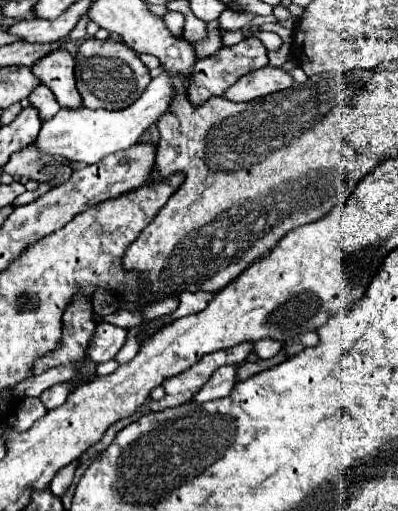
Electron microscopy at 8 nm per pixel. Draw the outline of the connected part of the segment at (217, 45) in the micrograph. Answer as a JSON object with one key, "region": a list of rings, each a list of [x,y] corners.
{"region":[[[210,21],[206,23],[206,31],[208,35],[200,41],[194,41],[194,51],[196,51],[196,59],[204,59],[208,55],[218,53],[218,49],[222,49],[222,35],[220,35],[220,23],[218,21]]]}

